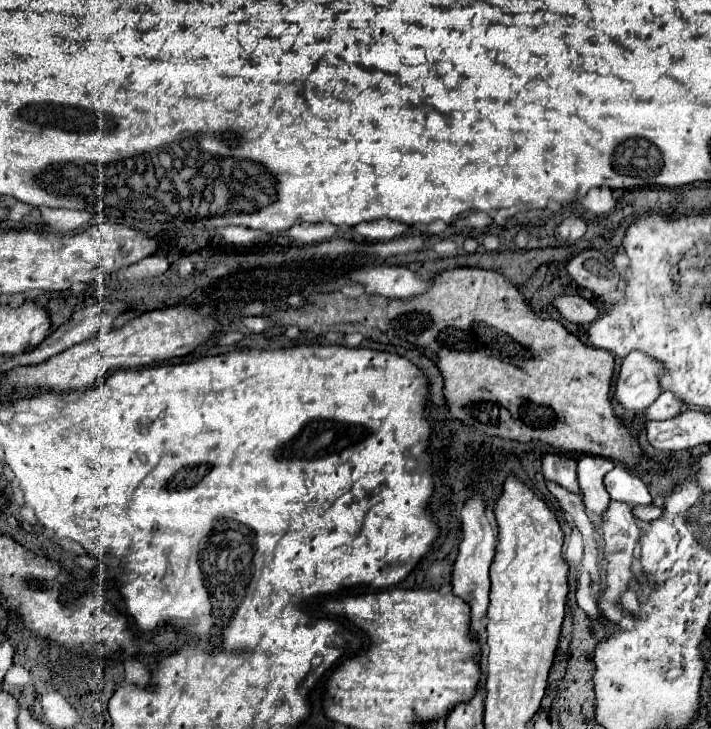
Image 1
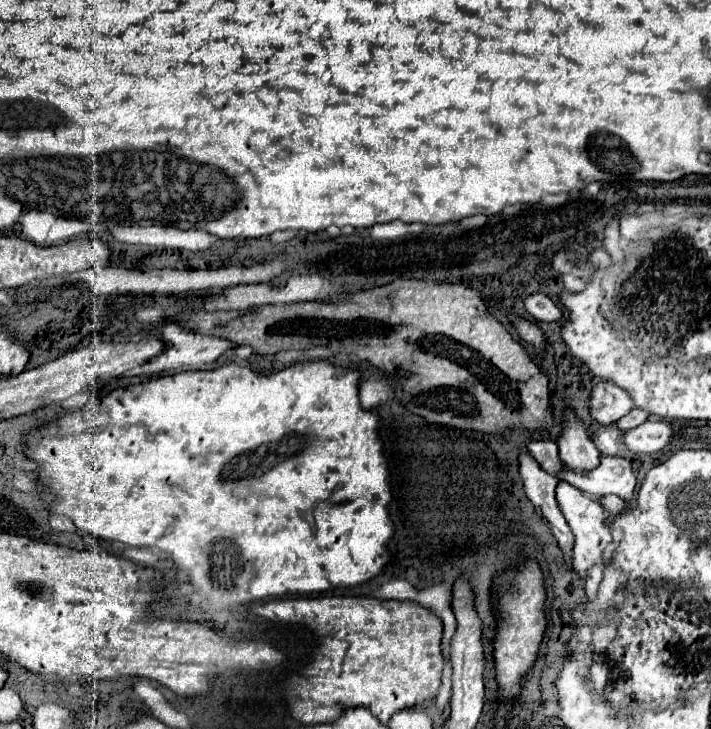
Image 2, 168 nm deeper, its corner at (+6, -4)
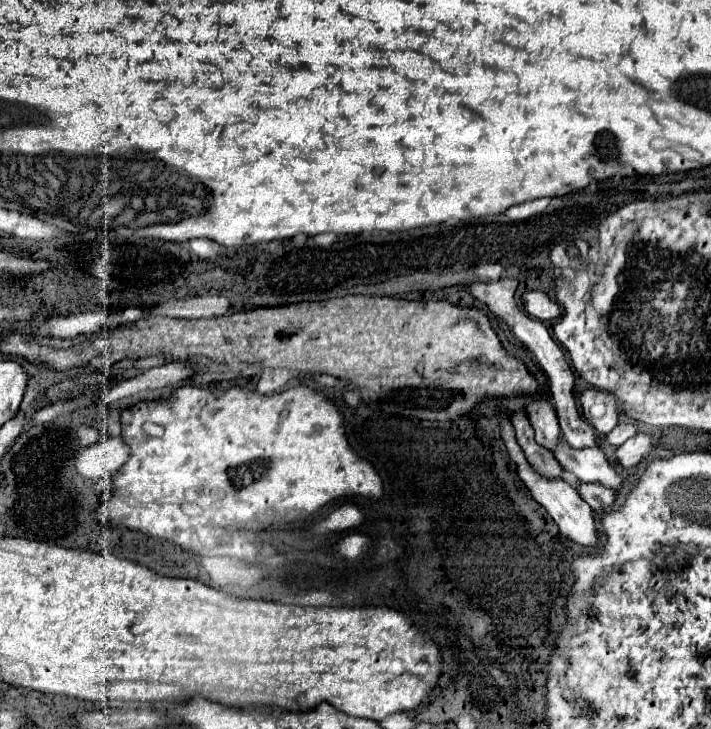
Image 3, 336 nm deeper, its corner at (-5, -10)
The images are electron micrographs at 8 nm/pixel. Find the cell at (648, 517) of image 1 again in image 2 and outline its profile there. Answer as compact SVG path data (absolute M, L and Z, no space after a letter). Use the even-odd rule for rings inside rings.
M602 496L598 502L600 502L602 508L604 508L608 514L612 514L612 516L616 516L616 514L620 514L620 512L626 510L626 502L620 500L618 496Z

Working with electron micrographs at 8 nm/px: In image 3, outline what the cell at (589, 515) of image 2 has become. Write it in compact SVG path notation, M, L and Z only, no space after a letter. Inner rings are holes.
M503 416L501 418L501 436L505 440L505 444L509 446L509 456L511 460L517 464L517 474L519 478L525 482L525 486L529 488L531 496L549 512L549 516L555 520L555 524L559 526L559 532L563 538L579 544L579 546L585 546L585 548L597 548L599 546L599 534L597 534L597 524L595 524L595 516L593 516L593 510L591 506L579 496L579 492L567 484L565 480L557 478L557 480L547 480L547 478L541 478L539 474L535 474L531 470L531 466L525 462L523 458L523 450L519 450L519 444L515 442L515 432L513 432L513 426L511 422Z

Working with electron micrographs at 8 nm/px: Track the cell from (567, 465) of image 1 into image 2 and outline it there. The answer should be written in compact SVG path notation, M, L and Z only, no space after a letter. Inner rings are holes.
M530 440L526 444L526 448L530 450L530 454L540 462L540 466L550 472L550 474L558 474L562 468L562 462L558 458L558 446L554 440Z

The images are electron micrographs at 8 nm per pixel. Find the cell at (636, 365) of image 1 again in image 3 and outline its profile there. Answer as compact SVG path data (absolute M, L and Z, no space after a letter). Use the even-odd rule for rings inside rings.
M597 388L583 390L581 408L583 408L583 416L587 418L587 422L601 434L609 434L619 424L621 412L611 392L597 390Z

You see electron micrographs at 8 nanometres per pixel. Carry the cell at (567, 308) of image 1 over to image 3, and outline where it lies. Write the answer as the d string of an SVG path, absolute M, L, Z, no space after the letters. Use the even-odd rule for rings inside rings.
M539 290L525 292L523 304L525 304L527 314L537 318L537 320L555 322L555 320L561 318L561 306L557 302L553 302L545 292L539 292Z

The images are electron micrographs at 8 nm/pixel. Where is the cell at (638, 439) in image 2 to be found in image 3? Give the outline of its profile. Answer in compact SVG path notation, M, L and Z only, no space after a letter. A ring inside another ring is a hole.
M639 432L635 438L629 438L625 444L619 446L617 450L617 460L621 462L623 468L633 468L637 466L645 454L651 452L653 448L653 436Z

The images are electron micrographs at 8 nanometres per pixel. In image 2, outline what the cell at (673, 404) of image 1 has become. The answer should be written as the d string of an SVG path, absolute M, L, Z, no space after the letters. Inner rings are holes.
M632 408L630 412L628 412L628 416L624 416L624 418L620 418L618 422L616 422L616 426L620 428L620 430L630 430L630 428L636 428L636 426L640 426L642 422L646 422L648 420L648 412L646 410L640 410L640 408Z

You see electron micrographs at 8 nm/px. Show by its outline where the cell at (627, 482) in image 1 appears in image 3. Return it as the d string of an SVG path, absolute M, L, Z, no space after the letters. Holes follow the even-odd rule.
M565 442L559 444L559 450L553 452L563 470L571 472L579 482L595 482L613 492L621 490L625 478L609 464L601 448L571 450Z

